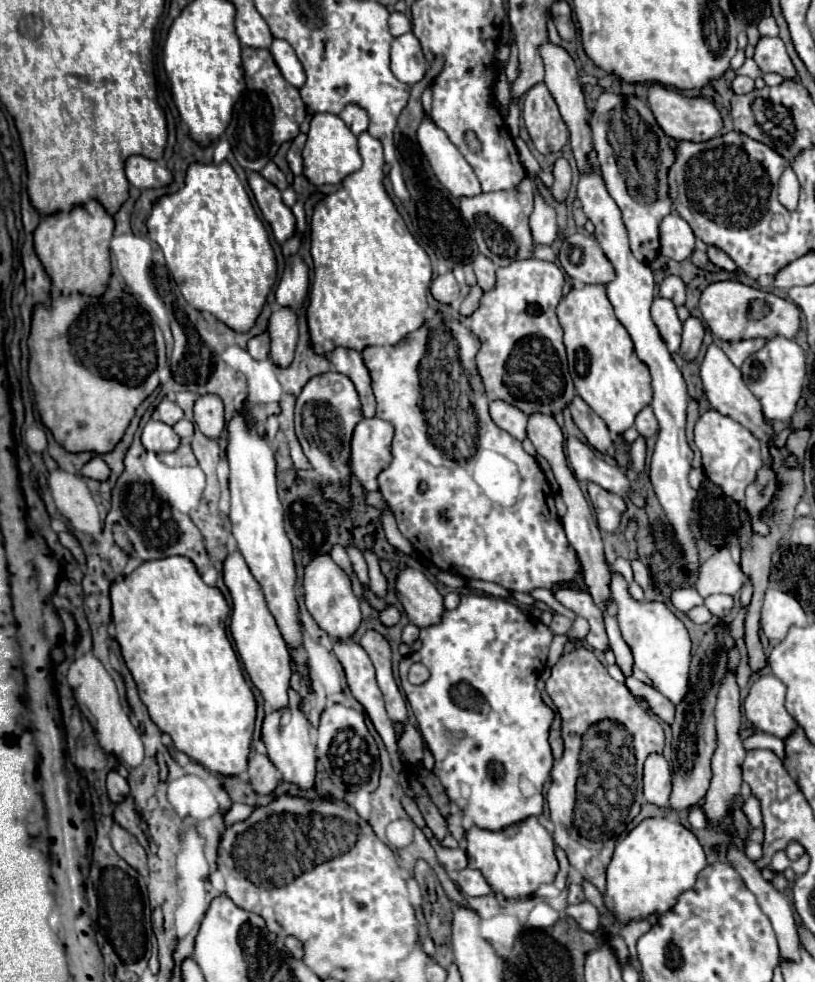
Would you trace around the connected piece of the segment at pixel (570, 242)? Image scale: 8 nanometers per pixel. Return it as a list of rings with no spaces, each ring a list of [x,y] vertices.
[[[572,234],[564,238],[558,258],[568,276],[578,284],[606,286],[616,276],[612,262],[592,234]]]

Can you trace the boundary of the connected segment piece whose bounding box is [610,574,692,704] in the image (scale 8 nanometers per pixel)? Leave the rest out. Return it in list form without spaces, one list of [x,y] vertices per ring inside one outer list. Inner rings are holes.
[[[612,574],[612,600],[618,604],[618,622],[624,640],[630,644],[634,654],[634,664],[654,682],[666,698],[678,704],[688,690],[688,666],[692,656],[692,644],[686,626],[666,608],[662,602],[636,602],[628,594],[628,584],[622,576]]]

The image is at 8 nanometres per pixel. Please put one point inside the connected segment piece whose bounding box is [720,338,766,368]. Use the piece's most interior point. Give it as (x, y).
(738, 351)

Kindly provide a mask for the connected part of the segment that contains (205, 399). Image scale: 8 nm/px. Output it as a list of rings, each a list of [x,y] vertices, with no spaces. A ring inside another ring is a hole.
[[[214,394],[200,396],[194,404],[194,422],[206,438],[218,440],[224,430],[224,406]]]

